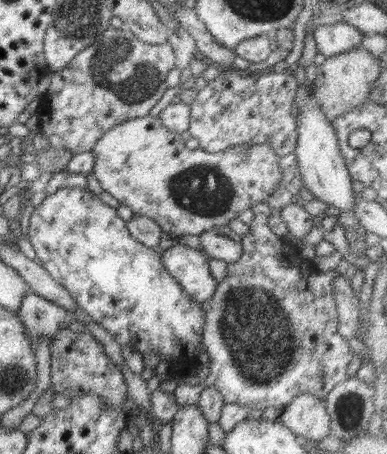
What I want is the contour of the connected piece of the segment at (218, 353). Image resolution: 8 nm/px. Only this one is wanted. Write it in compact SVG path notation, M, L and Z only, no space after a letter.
M295 153L280 157L279 167L281 169L281 182L280 185L278 185L278 189L276 189L266 201L252 207L255 217L253 217L253 222L251 222L251 226L249 226L250 232L242 236L243 254L241 254L241 257L237 261L231 262L228 265L227 273L225 277L218 282L215 293L207 301L201 303L203 305L203 312L205 312L202 343L209 356L209 375L200 382L204 386L215 386L223 396L225 404L237 403L237 405L241 405L241 407L247 407L247 409L249 409L248 411L253 409L265 410L267 407L276 407L277 409L281 408L283 410L294 397L304 393L316 395L324 400L326 395L337 384L344 382L346 379L355 377L358 369L365 360L362 354L358 355L351 352L348 340L338 332L338 313L333 286L334 279L341 273L336 270L327 272L319 271L317 269L316 260L309 260L301 256L300 245L284 241L283 238L277 236L271 231L271 228L269 228L267 220L271 215L270 210L273 208L282 209L286 205L296 203L297 197L301 193L301 188L305 186L302 181Z

